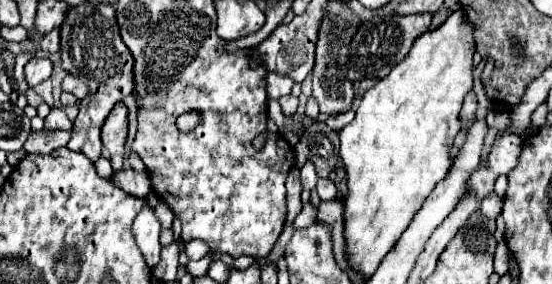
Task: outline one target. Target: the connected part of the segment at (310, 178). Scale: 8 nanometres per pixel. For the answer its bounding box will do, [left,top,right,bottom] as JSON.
[300,161,318,191]

